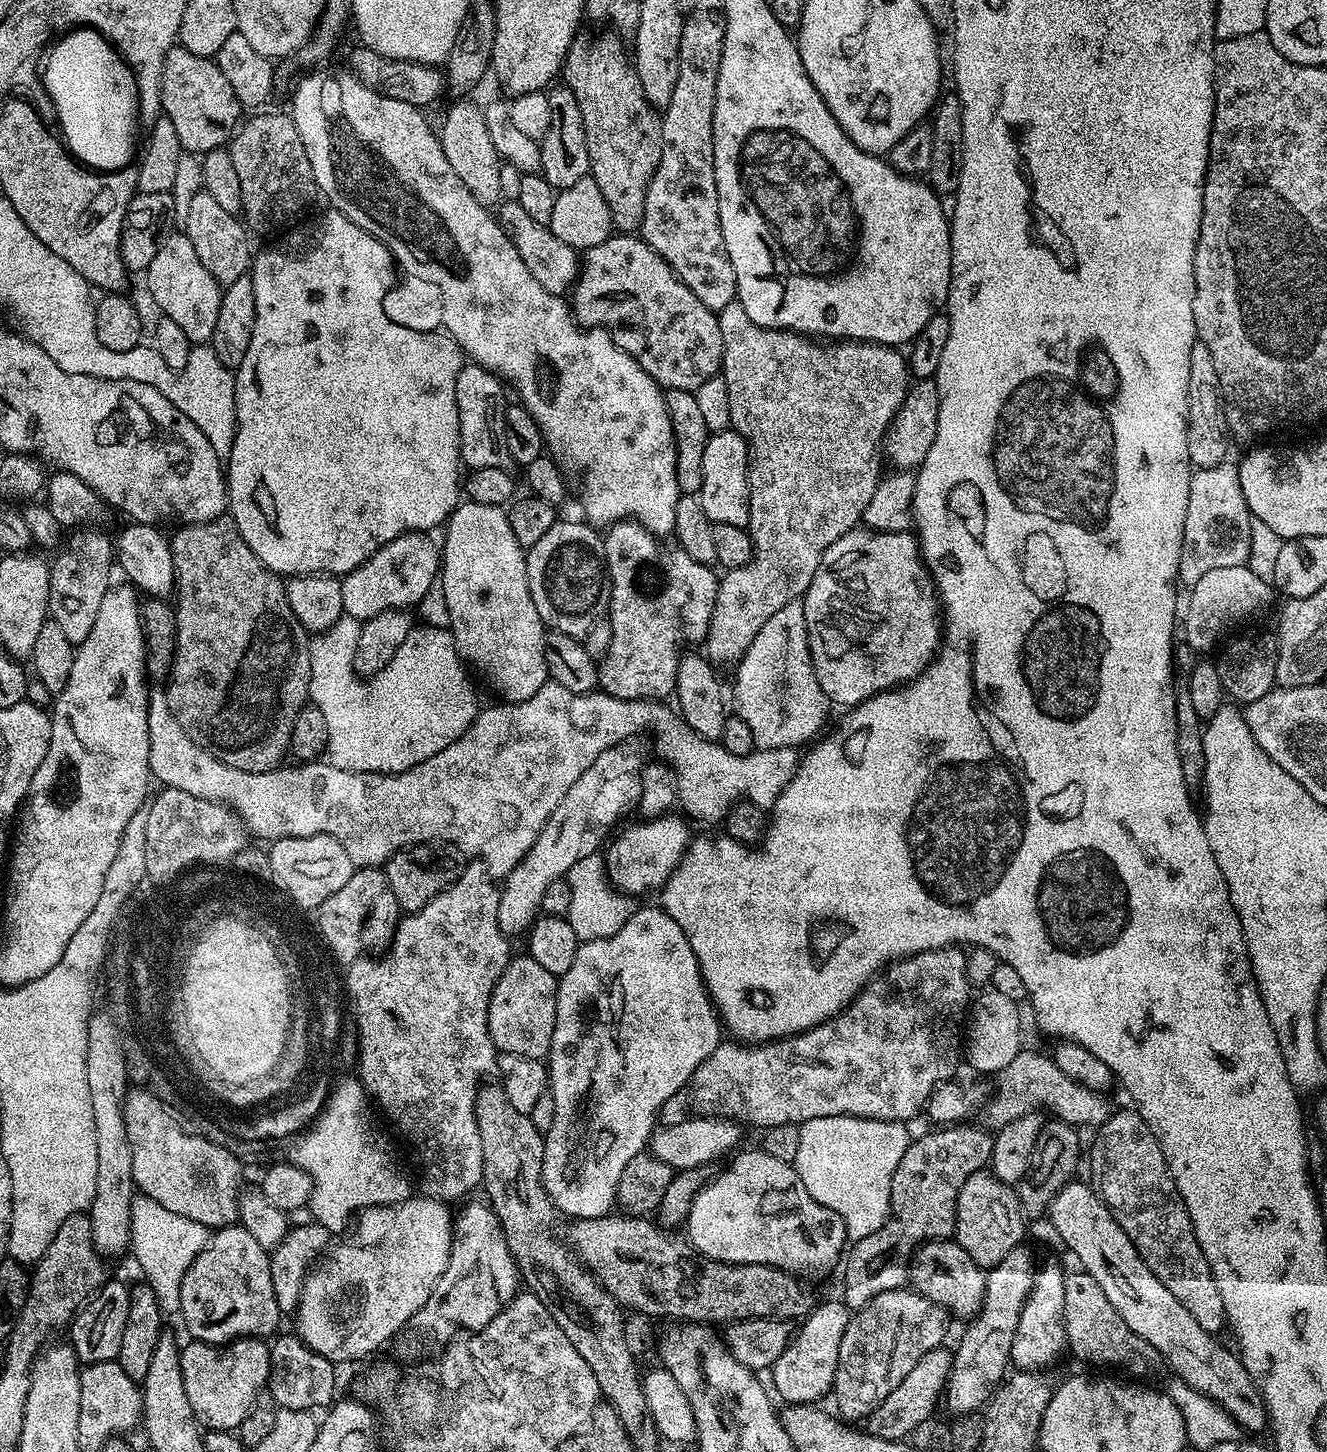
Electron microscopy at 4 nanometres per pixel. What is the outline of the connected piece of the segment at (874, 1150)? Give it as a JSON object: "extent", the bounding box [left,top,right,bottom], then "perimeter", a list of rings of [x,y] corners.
{"extent":[796,1116,910,1241],"perimeter":[[[857,1116],[810,1118],[800,1125],[796,1173],[814,1199],[844,1220],[849,1241],[874,1234],[888,1220],[890,1182],[910,1143],[904,1128],[894,1120],[863,1120]]]}

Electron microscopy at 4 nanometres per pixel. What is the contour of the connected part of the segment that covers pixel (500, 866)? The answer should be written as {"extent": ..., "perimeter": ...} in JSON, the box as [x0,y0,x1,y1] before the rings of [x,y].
{"extent":[148,683,798,882],"perimeter":[[[546,683],[538,690],[538,694],[534,694],[530,698],[526,698],[517,704],[511,702],[499,702],[493,708],[477,711],[476,720],[469,728],[462,733],[454,742],[450,742],[450,746],[446,746],[446,750],[438,750],[438,754],[434,754],[430,758],[426,758],[422,762],[418,762],[414,766],[410,766],[410,770],[402,770],[401,772],[351,772],[350,770],[338,770],[333,764],[327,762],[304,762],[299,766],[300,768],[292,769],[287,766],[281,766],[271,772],[247,772],[246,770],[238,770],[234,766],[230,766],[226,762],[222,762],[218,758],[214,758],[214,754],[210,754],[202,746],[198,746],[198,742],[194,742],[194,738],[190,738],[190,734],[186,734],[186,730],[182,730],[182,726],[178,723],[178,718],[174,718],[174,714],[170,710],[170,702],[168,701],[168,693],[163,687],[156,686],[149,691],[148,694],[148,729],[150,730],[150,770],[157,785],[173,788],[174,790],[186,790],[186,794],[194,794],[194,798],[206,798],[210,802],[218,802],[224,804],[227,808],[232,809],[237,816],[244,822],[244,827],[248,829],[253,837],[261,836],[262,839],[268,840],[267,842],[275,842],[282,838],[294,838],[295,836],[332,836],[337,842],[346,850],[346,854],[350,854],[350,862],[356,868],[378,868],[388,863],[388,859],[396,852],[401,852],[404,848],[415,848],[418,844],[434,844],[443,846],[452,844],[458,851],[464,853],[465,857],[475,858],[479,863],[483,864],[488,869],[489,874],[493,880],[500,882],[504,877],[509,876],[514,870],[514,866],[518,866],[518,862],[522,862],[522,858],[530,850],[530,846],[534,846],[534,842],[538,838],[538,834],[542,830],[542,826],[546,826],[546,822],[550,818],[550,814],[554,814],[554,806],[558,806],[558,802],[562,802],[566,790],[570,790],[570,786],[574,786],[574,782],[578,782],[578,777],[589,768],[594,758],[598,758],[598,754],[603,754],[606,750],[610,750],[612,746],[618,746],[624,740],[631,740],[639,737],[640,732],[644,732],[647,728],[656,728],[656,752],[661,761],[667,764],[676,776],[676,798],[679,807],[682,809],[685,817],[696,820],[720,820],[723,821],[728,813],[736,807],[737,804],[747,801],[761,810],[770,810],[776,804],[776,800],[782,794],[784,789],[796,772],[798,767],[798,752],[795,748],[761,748],[750,754],[743,756],[742,754],[730,754],[719,743],[713,740],[702,738],[694,730],[690,730],[690,726],[685,722],[675,711],[672,712],[667,708],[667,703],[653,702],[650,700],[623,700],[622,698],[614,698],[610,694],[606,694],[602,690],[595,692],[575,692],[574,690],[566,690],[566,686],[558,686],[554,683]]]}

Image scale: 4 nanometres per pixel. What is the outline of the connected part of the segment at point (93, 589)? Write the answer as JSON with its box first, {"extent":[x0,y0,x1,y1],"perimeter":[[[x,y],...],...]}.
{"extent":[47,526,114,646],"perimeter":[[[84,526],[73,531],[72,536],[63,541],[62,547],[55,553],[56,561],[52,560],[49,570],[49,596],[47,615],[58,625],[62,626],[62,634],[70,638],[74,646],[78,646],[94,630],[94,621],[98,618],[98,610],[102,607],[102,598],[106,598],[108,589],[113,583],[114,544],[106,533],[100,532],[99,527]]]}

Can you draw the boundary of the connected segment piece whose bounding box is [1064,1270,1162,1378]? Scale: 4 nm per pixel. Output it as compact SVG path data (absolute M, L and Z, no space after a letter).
M1083 1270L1069 1271L1065 1275L1066 1282L1066 1310L1064 1311L1064 1333L1068 1339L1067 1347L1084 1364L1093 1364L1093 1369L1107 1370L1112 1374L1119 1374L1124 1378L1138 1378L1134 1376L1152 1376L1162 1361L1158 1350L1146 1342L1146 1338L1138 1338L1126 1322L1122 1322L1122 1314L1110 1306L1110 1298L1102 1294L1102 1286L1090 1278L1090 1274Z

